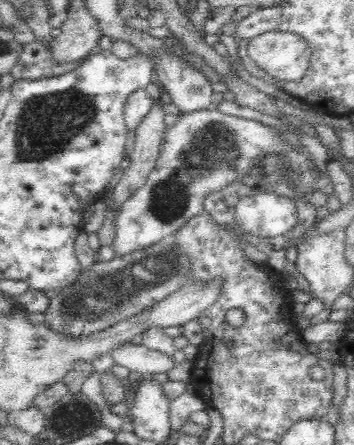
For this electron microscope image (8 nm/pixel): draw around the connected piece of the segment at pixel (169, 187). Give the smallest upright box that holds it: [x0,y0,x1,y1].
[115,107,336,257]

